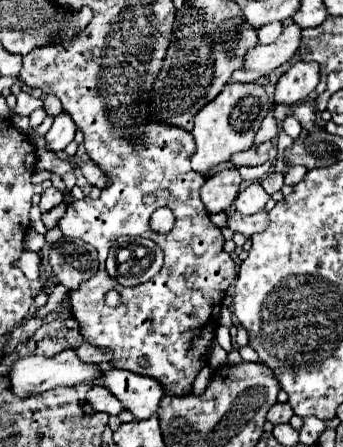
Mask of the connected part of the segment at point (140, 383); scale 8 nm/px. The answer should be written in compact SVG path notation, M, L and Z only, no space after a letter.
M108 370L104 374L104 386L130 410L136 418L150 418L164 396L162 384L150 376L140 376L128 370Z

